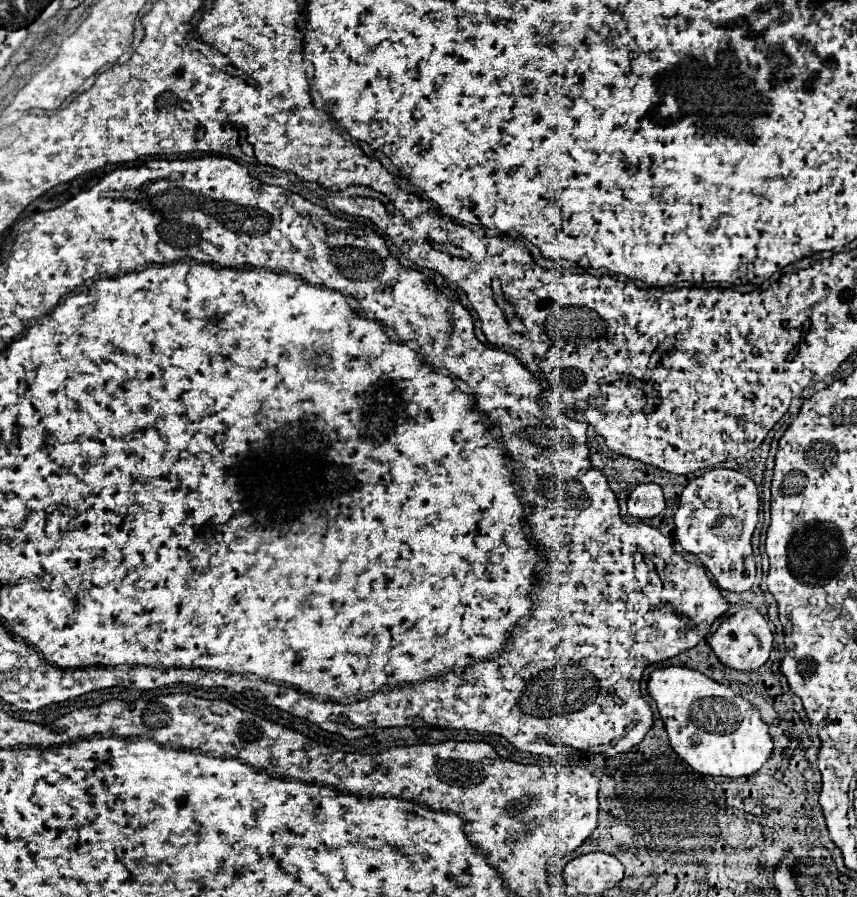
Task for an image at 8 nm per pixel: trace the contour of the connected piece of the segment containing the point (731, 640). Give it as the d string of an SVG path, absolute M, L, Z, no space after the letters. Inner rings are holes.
M742 608L718 626L718 630L710 636L710 646L724 666L734 670L756 670L770 658L772 630L756 608Z

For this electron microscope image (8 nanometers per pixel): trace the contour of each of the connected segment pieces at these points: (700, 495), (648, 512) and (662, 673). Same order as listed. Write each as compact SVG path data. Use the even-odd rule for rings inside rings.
M714 468L694 478L682 492L676 510L676 538L686 552L692 552L716 578L718 586L728 592L746 592L754 586L756 562L752 552L752 532L758 524L758 490L742 472ZM722 518L730 518L726 526L718 526Z
M638 484L628 498L628 514L638 520L658 516L664 506L666 502L658 484Z
M668 666L652 672L648 692L658 704L674 752L696 772L728 778L750 776L772 756L774 742L758 708L728 686L684 666Z

